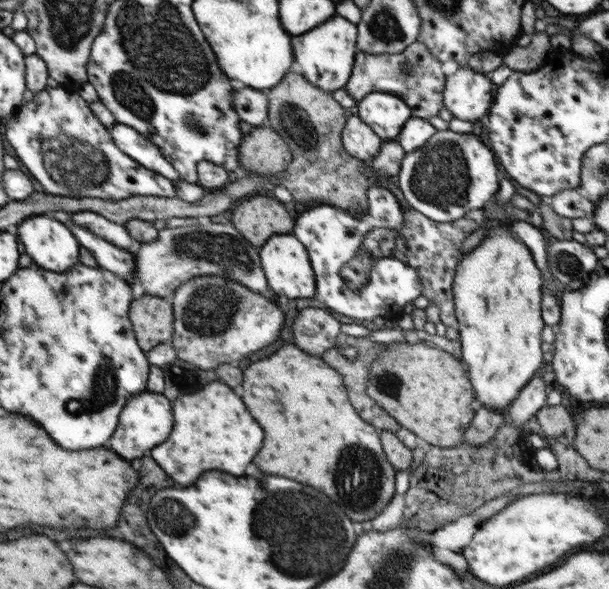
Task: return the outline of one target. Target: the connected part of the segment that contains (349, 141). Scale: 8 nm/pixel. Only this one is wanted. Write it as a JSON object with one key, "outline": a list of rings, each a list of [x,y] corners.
{"outline":[[[350,116],[347,118],[344,129],[342,130],[341,141],[344,149],[352,157],[361,159],[364,163],[368,163],[374,159],[374,156],[380,152],[380,146],[384,142],[358,116]]]}

